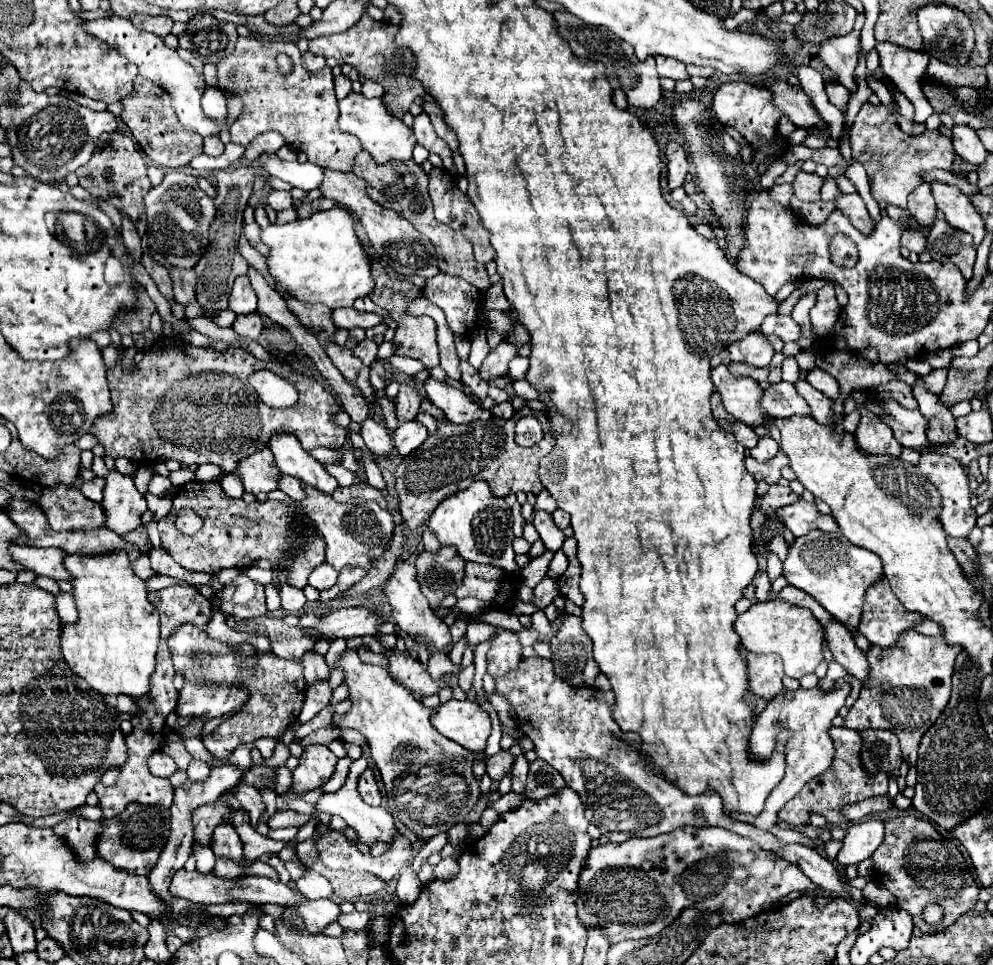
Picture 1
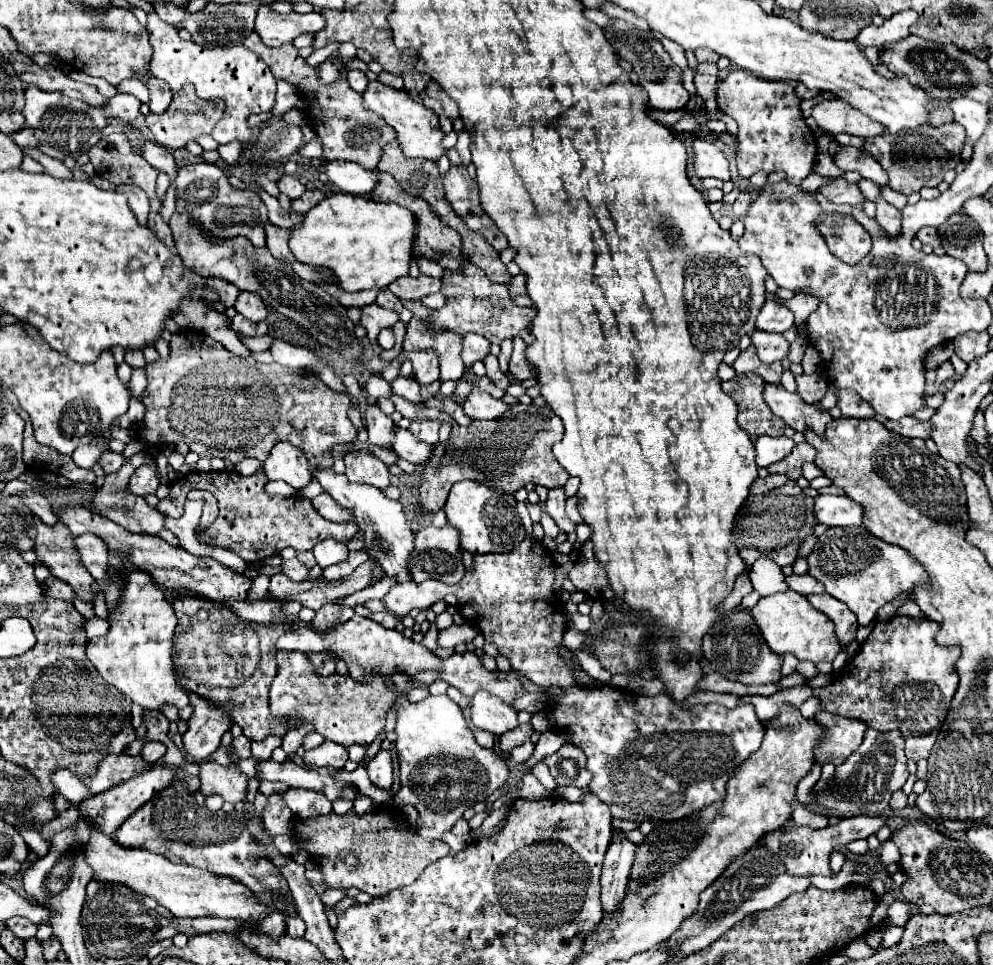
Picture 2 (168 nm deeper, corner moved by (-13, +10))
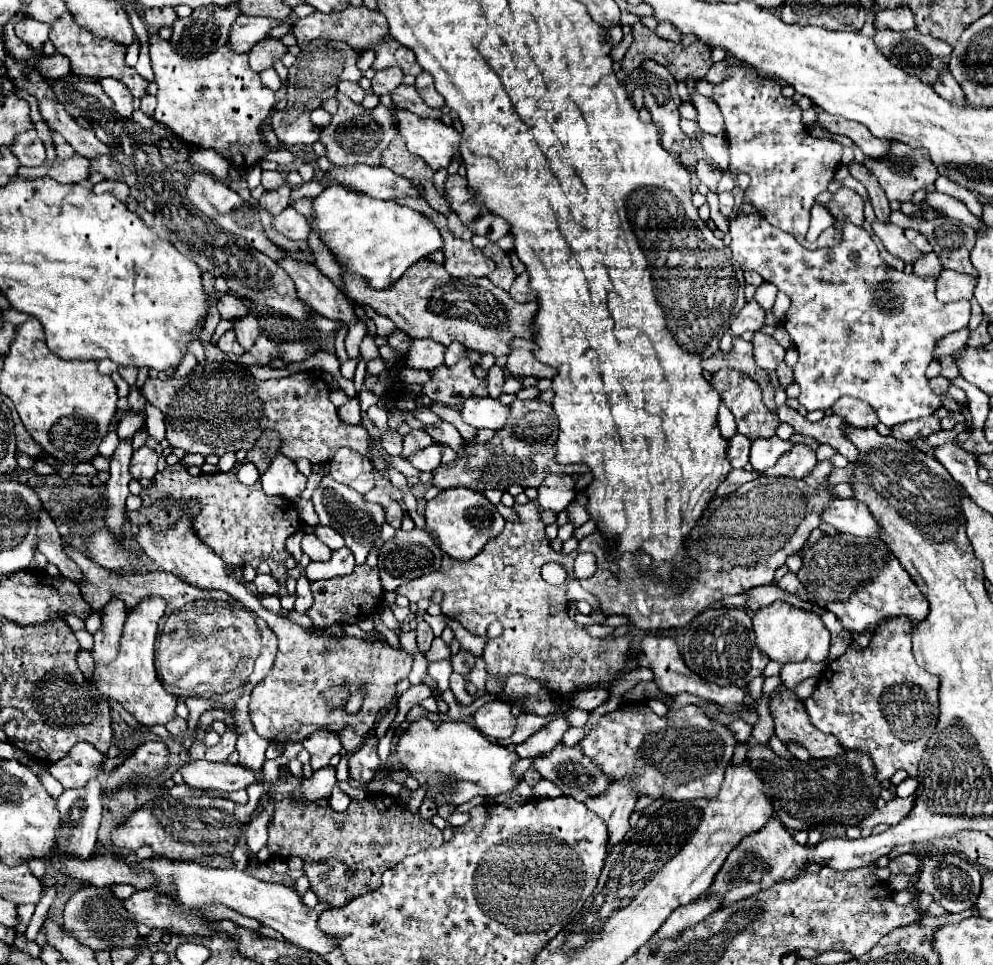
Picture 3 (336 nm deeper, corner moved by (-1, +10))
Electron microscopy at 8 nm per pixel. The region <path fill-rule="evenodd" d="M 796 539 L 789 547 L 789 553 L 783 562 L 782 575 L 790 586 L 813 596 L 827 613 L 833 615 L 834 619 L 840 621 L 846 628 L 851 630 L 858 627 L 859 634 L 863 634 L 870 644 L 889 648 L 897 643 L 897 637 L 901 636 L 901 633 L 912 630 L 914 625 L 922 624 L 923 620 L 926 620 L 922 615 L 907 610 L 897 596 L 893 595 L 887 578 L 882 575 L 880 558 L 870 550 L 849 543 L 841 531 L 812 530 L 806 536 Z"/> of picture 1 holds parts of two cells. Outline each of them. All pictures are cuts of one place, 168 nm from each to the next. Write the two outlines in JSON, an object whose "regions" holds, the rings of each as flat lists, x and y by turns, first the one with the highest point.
{"regions":[[[812,530,796,539,783,562,782,575,790,586,813,596,827,613,846,628,858,627,866,591,882,576,880,558,870,550,849,543,841,531]],[[882,575,866,591,858,631,870,644,889,648,897,643,901,633,912,630,923,620,926,620,925,617,901,604,893,595,887,578]]]}

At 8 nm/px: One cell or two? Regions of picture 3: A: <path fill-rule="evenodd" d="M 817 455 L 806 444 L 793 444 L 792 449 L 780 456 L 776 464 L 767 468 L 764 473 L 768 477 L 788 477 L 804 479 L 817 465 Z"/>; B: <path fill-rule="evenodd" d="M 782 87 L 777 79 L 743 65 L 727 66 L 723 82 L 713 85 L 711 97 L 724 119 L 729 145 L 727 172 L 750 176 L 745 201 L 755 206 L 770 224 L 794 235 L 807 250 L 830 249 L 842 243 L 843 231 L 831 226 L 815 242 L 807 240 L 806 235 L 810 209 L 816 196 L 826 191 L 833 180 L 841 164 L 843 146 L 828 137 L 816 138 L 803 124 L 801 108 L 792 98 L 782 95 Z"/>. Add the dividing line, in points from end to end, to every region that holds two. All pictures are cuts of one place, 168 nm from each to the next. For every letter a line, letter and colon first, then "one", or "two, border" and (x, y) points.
A: one
B: one

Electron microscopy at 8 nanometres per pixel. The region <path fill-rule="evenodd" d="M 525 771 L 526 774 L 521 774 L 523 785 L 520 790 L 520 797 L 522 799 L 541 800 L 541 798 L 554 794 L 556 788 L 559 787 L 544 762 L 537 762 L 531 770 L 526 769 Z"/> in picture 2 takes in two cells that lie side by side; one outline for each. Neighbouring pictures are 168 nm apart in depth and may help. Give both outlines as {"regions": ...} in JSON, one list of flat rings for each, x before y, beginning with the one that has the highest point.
{"regions":[[[537,762,536,765,531,768,533,774,538,778,538,781,545,786,546,790,549,790,550,794,554,794,556,788,559,787,558,783,554,781,552,773,550,773,549,768,544,765,544,762]],[[528,769,525,771,526,774,521,774,523,785,520,790,520,797,526,800,541,800,541,798,549,797,549,790,546,790,533,772]]]}

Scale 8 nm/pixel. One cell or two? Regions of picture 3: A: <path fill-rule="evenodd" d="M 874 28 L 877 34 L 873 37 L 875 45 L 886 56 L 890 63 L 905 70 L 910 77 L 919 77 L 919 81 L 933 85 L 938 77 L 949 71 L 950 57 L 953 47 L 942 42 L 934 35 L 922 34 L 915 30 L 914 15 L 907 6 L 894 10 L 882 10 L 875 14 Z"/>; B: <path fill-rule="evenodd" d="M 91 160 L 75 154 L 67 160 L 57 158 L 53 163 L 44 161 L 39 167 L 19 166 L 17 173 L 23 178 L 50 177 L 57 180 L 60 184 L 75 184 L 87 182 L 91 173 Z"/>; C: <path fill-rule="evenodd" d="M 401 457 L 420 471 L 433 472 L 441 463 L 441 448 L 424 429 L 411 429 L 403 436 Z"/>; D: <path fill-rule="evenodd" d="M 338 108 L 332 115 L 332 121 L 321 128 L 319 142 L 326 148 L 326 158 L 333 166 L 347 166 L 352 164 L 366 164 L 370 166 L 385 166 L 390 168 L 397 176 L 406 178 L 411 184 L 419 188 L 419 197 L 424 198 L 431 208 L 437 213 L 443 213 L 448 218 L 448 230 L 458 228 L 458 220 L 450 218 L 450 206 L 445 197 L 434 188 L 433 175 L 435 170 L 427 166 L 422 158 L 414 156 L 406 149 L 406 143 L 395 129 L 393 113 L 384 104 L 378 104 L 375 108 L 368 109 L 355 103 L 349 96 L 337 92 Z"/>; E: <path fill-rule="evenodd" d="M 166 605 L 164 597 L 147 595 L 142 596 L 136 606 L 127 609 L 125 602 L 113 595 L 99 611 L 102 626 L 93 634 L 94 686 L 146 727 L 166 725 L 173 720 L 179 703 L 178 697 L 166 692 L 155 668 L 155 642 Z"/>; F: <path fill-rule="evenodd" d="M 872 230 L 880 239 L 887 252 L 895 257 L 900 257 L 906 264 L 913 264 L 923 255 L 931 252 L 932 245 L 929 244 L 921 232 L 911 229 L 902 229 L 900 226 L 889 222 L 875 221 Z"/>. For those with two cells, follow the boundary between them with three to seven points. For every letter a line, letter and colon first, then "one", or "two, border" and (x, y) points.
A: two, border (914, 29), (905, 31), (882, 29), (877, 33)
B: one
C: two, border (434, 443), (414, 450), (408, 455), (407, 459)
D: two, border (399, 136), (380, 155), (381, 164)
E: two, border (127, 609), (117, 653), (111, 661), (95, 663)
F: two, border (905, 229), (905, 237), (922, 253)

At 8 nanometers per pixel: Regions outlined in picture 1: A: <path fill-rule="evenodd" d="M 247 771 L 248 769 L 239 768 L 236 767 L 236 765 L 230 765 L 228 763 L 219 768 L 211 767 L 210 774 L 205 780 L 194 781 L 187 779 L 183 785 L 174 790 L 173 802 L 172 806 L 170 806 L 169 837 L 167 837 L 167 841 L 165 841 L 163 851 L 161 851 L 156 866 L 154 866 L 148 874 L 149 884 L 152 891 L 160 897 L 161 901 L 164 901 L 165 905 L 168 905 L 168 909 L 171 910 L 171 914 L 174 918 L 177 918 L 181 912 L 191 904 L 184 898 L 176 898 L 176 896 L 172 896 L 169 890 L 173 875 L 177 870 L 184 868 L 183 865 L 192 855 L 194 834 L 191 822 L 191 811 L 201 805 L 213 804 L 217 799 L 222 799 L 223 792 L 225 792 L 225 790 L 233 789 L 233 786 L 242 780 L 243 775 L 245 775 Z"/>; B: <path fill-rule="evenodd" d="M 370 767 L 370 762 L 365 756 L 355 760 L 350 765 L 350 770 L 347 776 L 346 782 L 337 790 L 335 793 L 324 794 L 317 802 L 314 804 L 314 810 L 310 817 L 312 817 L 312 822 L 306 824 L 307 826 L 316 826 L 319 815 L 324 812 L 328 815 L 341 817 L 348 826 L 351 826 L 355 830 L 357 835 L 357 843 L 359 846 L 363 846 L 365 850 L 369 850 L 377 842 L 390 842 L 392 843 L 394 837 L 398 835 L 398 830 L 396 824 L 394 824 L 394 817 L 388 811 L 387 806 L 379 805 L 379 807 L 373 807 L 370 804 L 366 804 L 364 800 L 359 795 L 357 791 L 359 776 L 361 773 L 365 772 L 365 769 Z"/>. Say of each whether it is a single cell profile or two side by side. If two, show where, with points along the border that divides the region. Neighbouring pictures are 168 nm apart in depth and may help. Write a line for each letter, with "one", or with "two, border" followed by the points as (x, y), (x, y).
A: one
B: one

